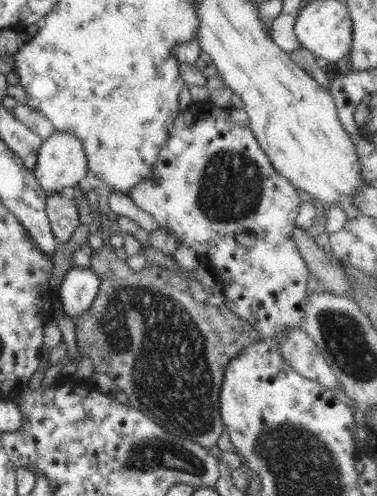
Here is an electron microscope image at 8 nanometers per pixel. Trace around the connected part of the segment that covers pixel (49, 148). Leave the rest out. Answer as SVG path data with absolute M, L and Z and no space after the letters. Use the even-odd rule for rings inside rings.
M54 131L42 142L33 174L46 194L62 193L68 187L84 184L87 170L87 157L80 140L66 131Z

